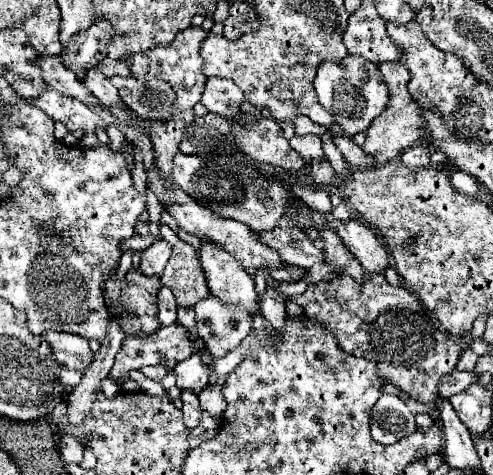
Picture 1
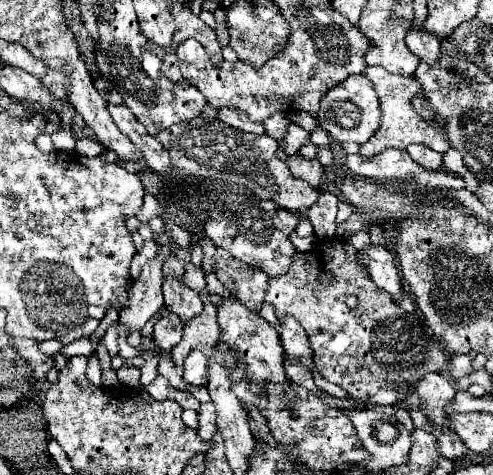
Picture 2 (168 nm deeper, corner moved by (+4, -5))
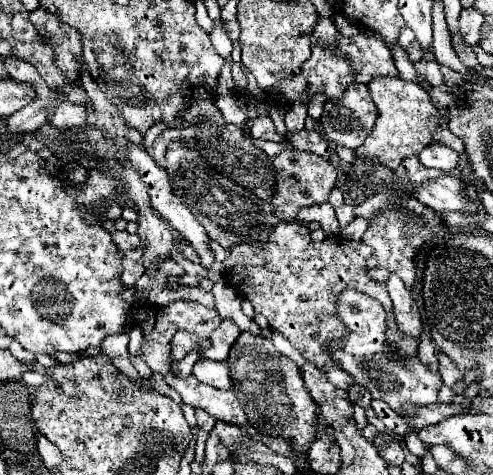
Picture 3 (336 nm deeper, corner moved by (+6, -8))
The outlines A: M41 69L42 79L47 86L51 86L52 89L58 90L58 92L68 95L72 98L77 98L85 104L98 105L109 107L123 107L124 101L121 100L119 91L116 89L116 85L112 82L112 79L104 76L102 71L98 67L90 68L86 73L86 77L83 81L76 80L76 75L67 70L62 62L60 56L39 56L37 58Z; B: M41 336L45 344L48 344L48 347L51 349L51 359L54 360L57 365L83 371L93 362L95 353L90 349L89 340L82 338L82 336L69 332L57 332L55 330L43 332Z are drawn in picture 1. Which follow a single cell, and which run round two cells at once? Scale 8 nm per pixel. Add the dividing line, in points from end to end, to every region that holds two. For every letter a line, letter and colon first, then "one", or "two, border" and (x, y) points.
A: two, border (83, 81), (83, 85), (101, 105)
B: one

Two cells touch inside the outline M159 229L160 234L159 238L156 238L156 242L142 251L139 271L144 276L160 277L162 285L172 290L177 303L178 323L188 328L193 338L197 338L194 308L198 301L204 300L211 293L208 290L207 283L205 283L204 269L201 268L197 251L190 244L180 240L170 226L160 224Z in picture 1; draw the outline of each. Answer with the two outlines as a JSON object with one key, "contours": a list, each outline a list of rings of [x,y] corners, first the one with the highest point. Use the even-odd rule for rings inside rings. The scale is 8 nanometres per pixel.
{"contours":[[[[167,224],[159,225],[159,238],[168,242],[171,249],[171,256],[164,268],[163,274],[160,277],[163,286],[167,286],[172,290],[177,303],[177,321],[178,323],[188,328],[193,338],[197,338],[197,331],[195,327],[195,305],[198,301],[204,300],[211,293],[208,290],[207,283],[205,283],[204,269],[201,268],[201,261],[197,255],[197,251],[185,241],[178,238],[177,233],[174,232]]],[[[156,238],[156,242],[142,251],[139,271],[144,276],[161,277],[171,256],[171,249],[164,239]]]]}

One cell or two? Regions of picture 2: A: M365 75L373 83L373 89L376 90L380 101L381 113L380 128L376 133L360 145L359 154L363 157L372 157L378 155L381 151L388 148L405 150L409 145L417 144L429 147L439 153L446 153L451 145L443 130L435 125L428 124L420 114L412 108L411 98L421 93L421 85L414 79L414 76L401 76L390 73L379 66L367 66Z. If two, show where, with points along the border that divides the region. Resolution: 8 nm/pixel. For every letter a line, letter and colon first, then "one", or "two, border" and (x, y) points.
A: one

